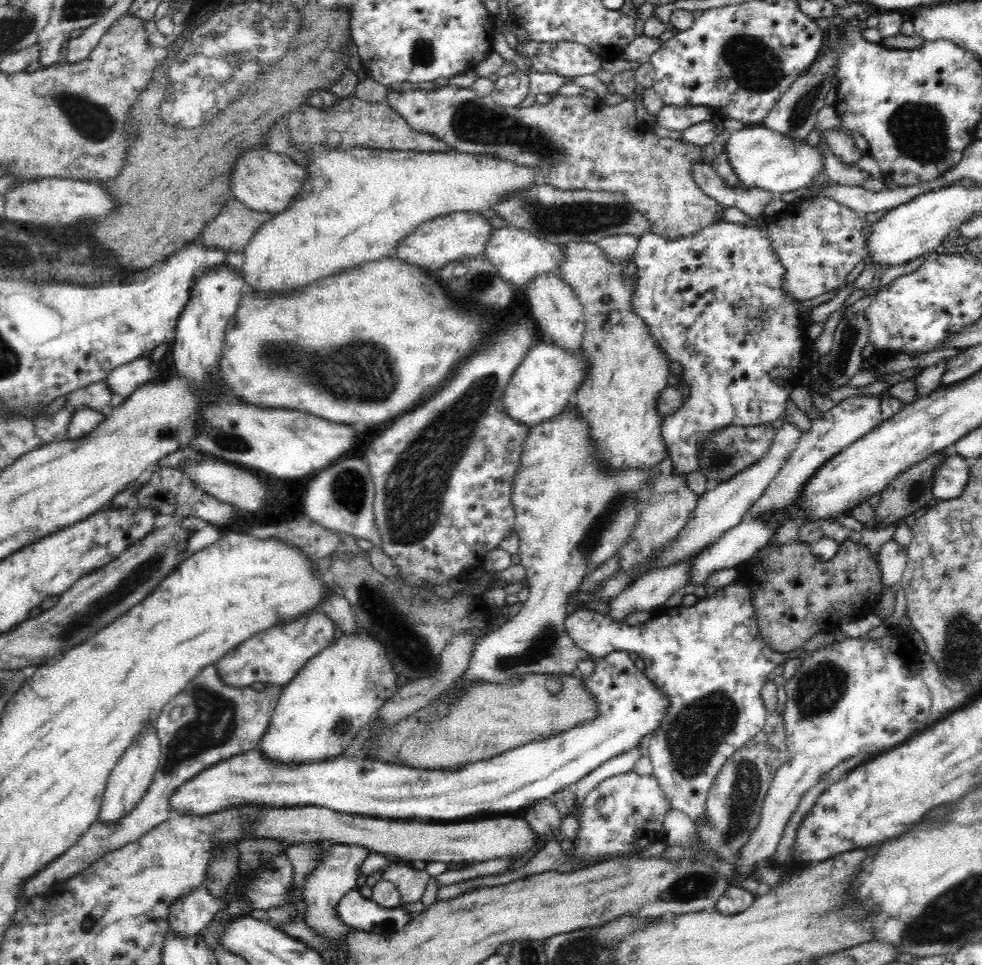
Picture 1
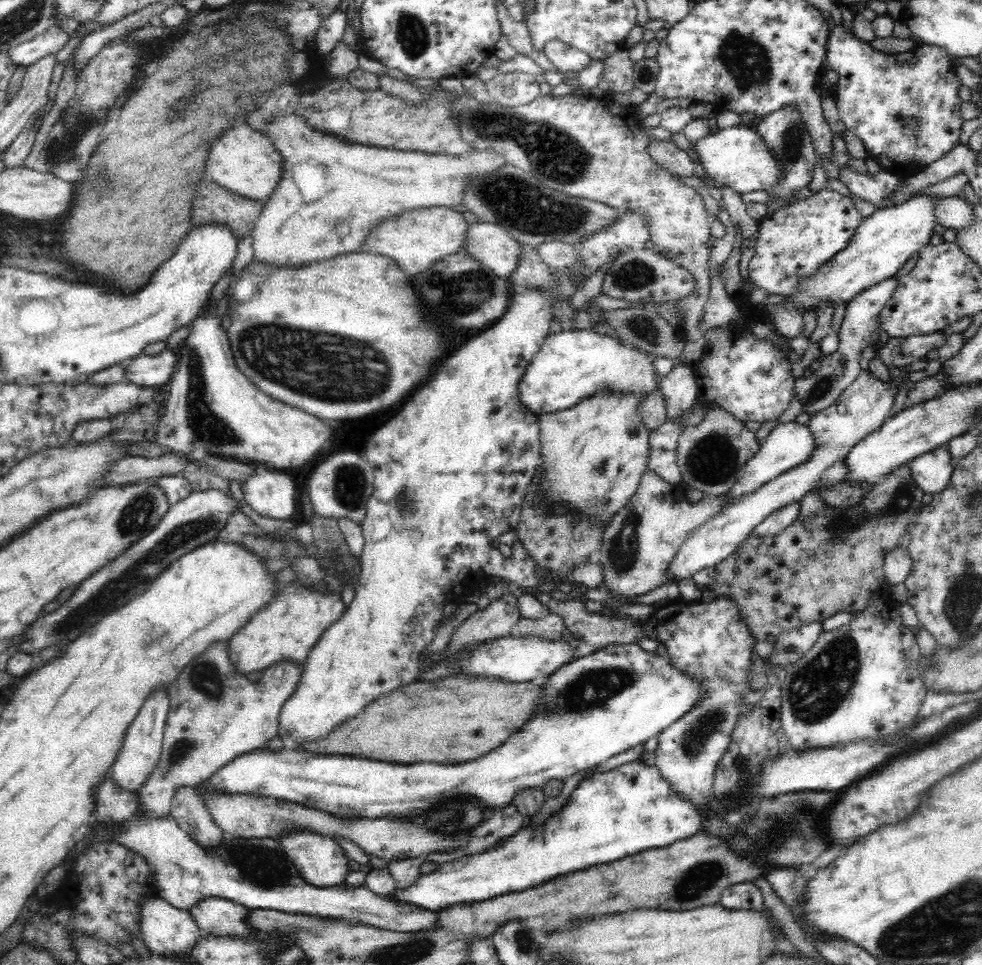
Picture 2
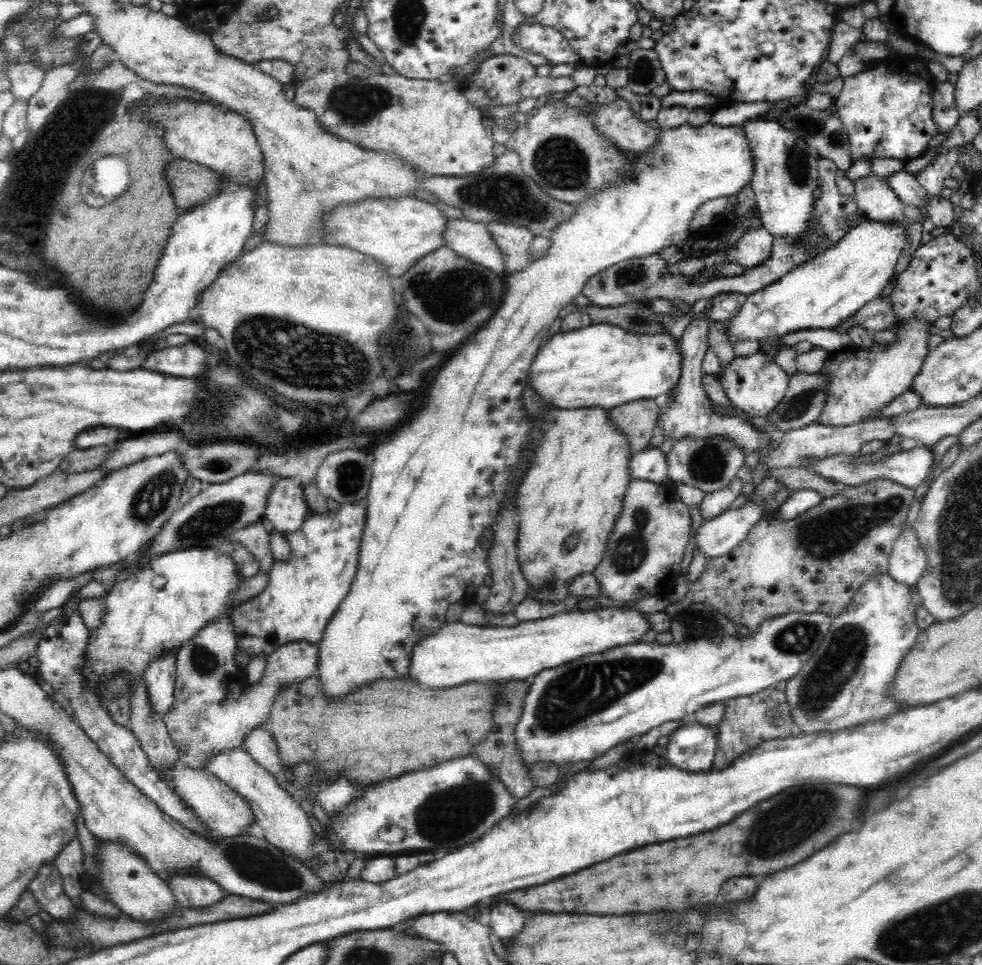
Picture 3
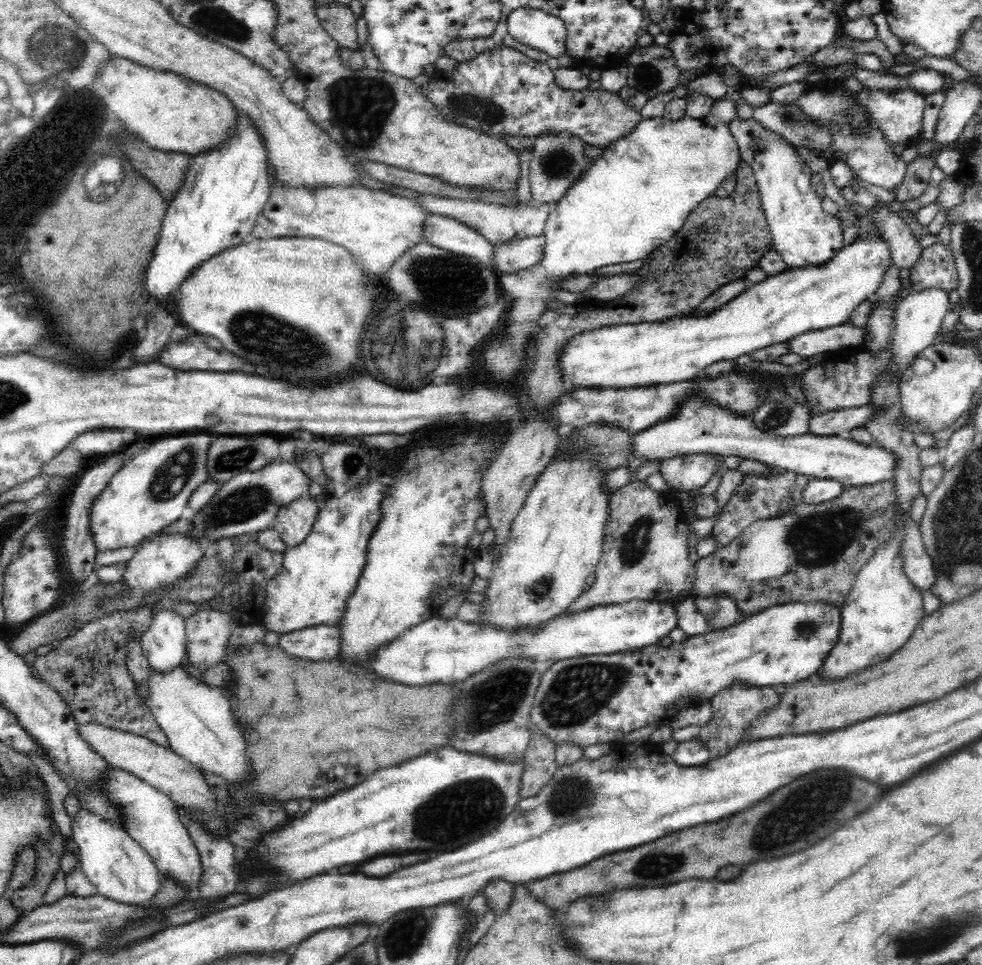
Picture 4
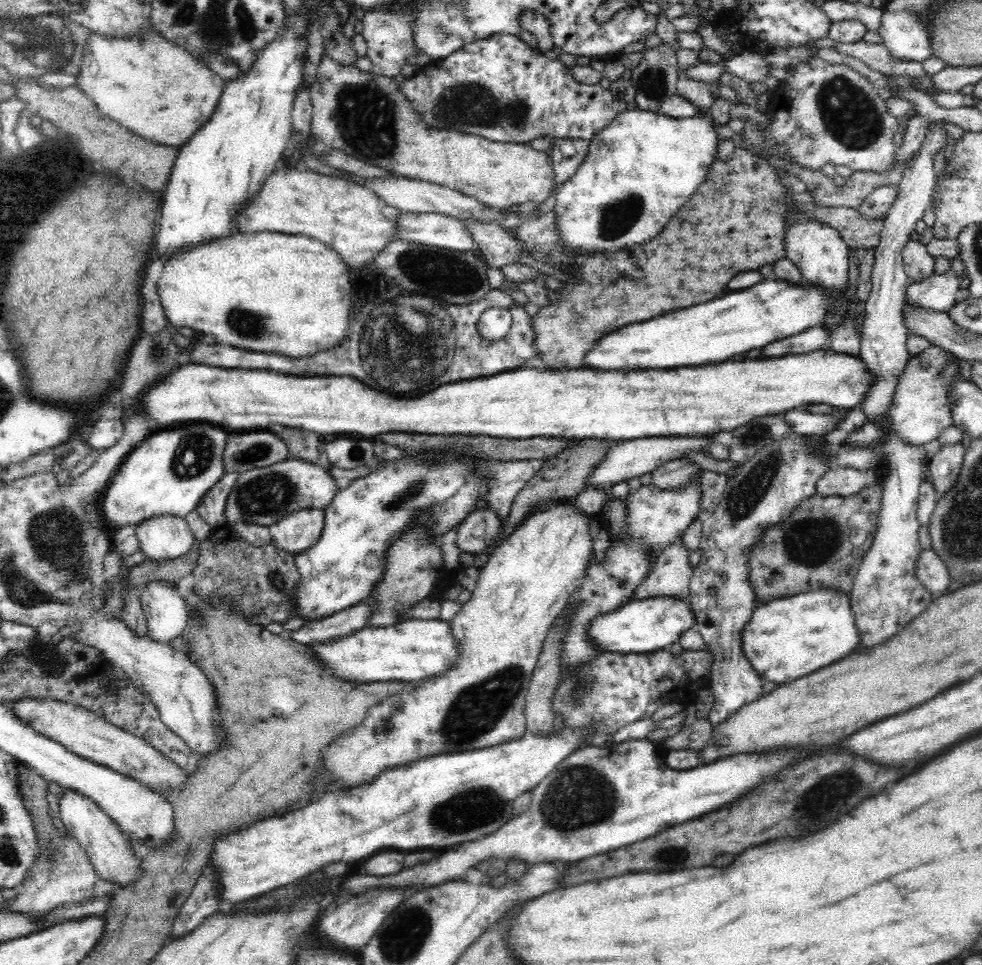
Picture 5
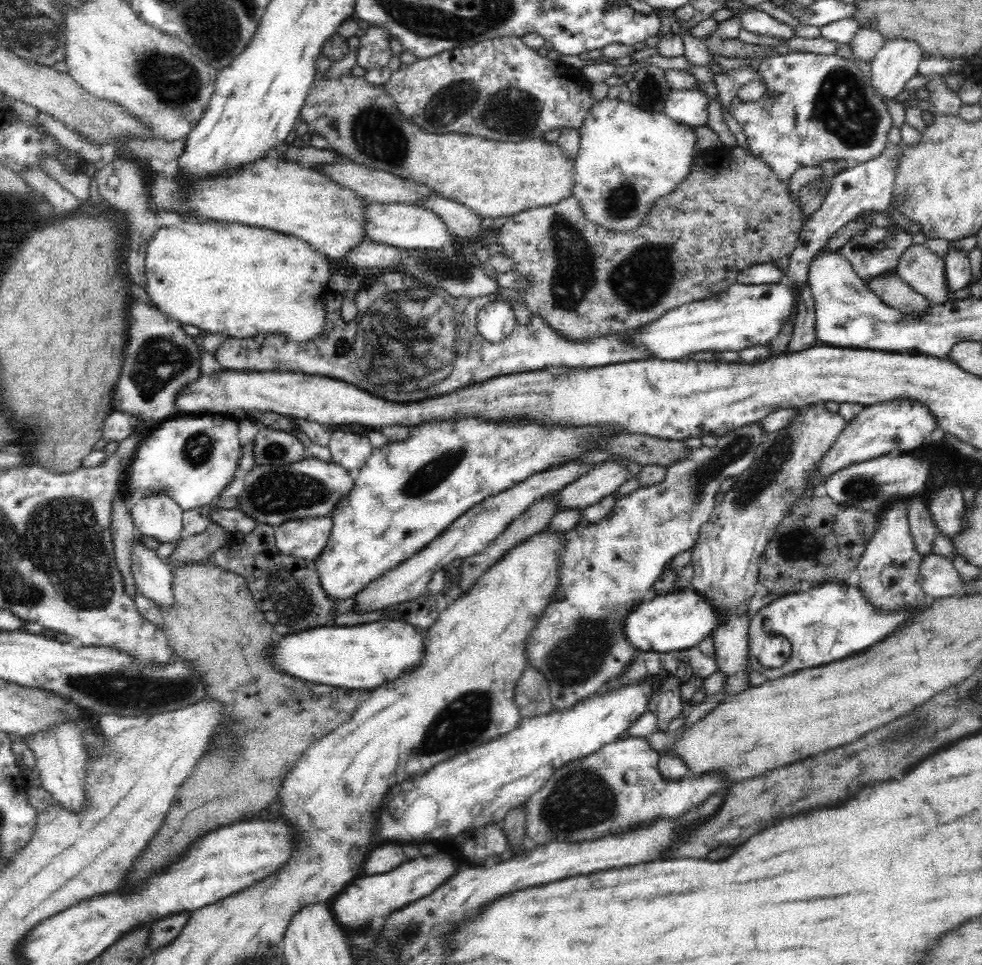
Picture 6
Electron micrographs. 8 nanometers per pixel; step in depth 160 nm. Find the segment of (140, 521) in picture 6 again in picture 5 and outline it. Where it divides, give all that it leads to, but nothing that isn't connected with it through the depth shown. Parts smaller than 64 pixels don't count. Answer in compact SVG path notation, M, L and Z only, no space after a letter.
M162 515L140 523L135 528L144 561L161 563L182 557L195 544L195 536L185 519Z

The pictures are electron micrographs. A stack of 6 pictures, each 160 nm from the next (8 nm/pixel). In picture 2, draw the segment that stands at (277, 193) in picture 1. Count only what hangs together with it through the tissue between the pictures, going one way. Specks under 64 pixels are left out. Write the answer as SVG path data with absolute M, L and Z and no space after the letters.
M246 122L228 129L209 150L205 172L210 182L248 198L266 202L283 177L283 158L273 140L249 127Z

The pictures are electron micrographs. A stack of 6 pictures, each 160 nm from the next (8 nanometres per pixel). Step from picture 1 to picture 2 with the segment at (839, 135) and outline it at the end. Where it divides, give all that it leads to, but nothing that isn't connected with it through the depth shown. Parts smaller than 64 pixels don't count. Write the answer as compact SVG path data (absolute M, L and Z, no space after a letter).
M847 164L839 168L837 180L845 184L853 196L872 202L879 209L884 208L884 198L890 196L898 186L899 178L886 171L880 170L870 179Z

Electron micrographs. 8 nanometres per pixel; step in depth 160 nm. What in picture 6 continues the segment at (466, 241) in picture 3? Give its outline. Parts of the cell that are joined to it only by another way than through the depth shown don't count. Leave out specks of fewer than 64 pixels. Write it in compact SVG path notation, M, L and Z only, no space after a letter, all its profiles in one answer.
M368 203L365 208L365 218L367 218L365 222L367 241L389 244L400 249L443 249L450 251L455 247L456 237L447 229L445 221L433 210L426 207Z

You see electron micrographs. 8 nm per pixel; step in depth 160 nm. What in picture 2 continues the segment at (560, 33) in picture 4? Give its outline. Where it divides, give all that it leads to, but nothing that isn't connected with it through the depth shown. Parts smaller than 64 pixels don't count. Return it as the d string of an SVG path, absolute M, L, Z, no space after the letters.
M548 41L542 48L542 53L554 65L555 70L566 73L576 73L591 64L588 54L562 41Z

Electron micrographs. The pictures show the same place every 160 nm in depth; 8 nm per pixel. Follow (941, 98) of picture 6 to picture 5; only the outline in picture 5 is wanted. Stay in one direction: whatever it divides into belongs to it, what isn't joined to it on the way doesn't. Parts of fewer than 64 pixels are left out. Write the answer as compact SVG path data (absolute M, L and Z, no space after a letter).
M862 40L855 43L836 43L833 47L838 52L858 58L872 70L883 75L918 76L928 90L934 90L930 77L922 69L923 62L900 60L897 56L893 56L884 43L872 44Z

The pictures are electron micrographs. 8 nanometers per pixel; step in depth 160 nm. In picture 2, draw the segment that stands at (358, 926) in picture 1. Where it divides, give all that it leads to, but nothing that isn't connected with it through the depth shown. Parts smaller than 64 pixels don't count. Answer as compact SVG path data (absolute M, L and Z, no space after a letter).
M109 773L98 790L92 822L124 827L121 833L115 834L115 842L148 860L155 886L158 886L158 897L180 911L191 914L200 901L218 897L250 910L303 914L398 933L432 929L437 924L436 913L408 902L381 897L365 886L344 883L330 888L316 888L306 883L278 840L236 838L226 834L216 850L207 852L200 849L171 817L149 818L139 816L138 812L139 794L121 792Z

